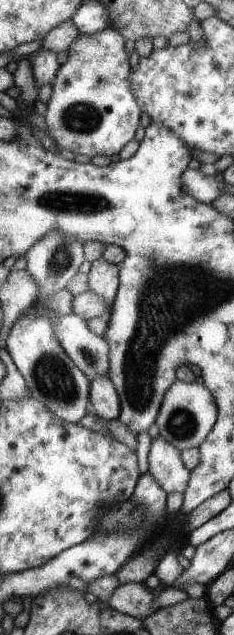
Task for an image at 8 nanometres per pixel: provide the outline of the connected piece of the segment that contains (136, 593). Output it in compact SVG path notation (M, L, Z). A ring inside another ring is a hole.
M144 582L120 583L110 595L106 604L112 610L136 618L146 618L155 609L154 594Z

